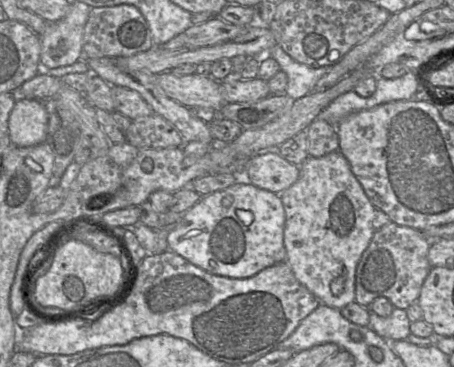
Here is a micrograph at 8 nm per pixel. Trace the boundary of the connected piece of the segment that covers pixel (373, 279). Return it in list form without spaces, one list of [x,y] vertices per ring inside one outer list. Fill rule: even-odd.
[[[390,222],[376,230],[363,252],[355,274],[355,302],[368,308],[378,297],[388,299],[394,308],[406,309],[416,303],[432,266],[428,261],[431,240],[424,232]]]

